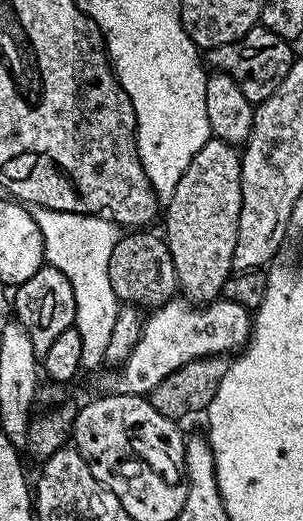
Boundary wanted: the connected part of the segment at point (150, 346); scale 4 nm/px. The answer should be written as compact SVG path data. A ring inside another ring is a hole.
M182 297L169 299L167 303L149 312L148 318L143 322L142 332L136 345L122 366L113 372L114 376L110 379L109 390L116 395L149 396L150 391L156 389L156 385L160 385L164 377L168 377L168 373L188 365L188 361L204 359L207 355L229 356L230 351L241 352L249 343L251 334L252 315L244 305L236 305L221 297L205 305L195 305Z

